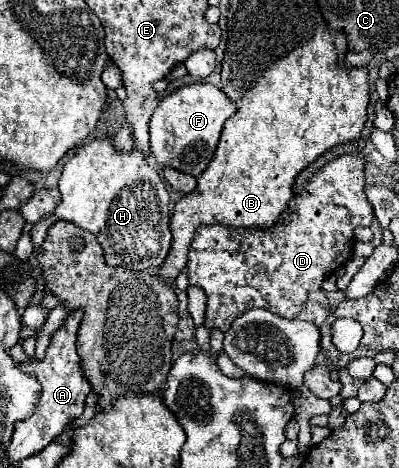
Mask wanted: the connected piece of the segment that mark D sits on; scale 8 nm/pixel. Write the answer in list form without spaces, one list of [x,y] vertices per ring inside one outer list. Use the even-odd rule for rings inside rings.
[[[354,152],[354,154],[342,154],[330,162],[326,162],[316,174],[312,174],[312,178],[308,180],[308,184],[300,190],[300,194],[294,194],[292,202],[288,204],[286,212],[280,214],[280,220],[272,226],[272,228],[258,228],[258,230],[252,230],[252,228],[228,228],[228,226],[222,226],[222,224],[210,224],[210,226],[200,226],[196,230],[196,236],[190,244],[190,252],[188,252],[188,278],[190,278],[190,284],[192,286],[200,286],[206,296],[208,296],[208,308],[206,308],[206,320],[204,320],[204,326],[208,330],[212,328],[218,328],[222,332],[226,332],[230,328],[230,324],[242,316],[244,312],[252,310],[252,308],[264,308],[264,310],[270,310],[282,318],[288,318],[288,320],[294,320],[298,316],[298,312],[302,310],[302,306],[306,304],[308,300],[308,294],[314,292],[314,290],[320,290],[320,284],[322,280],[326,280],[330,274],[334,274],[338,268],[342,268],[350,258],[352,258],[352,248],[354,248],[354,228],[356,226],[370,226],[370,222],[374,220],[374,208],[372,204],[368,202],[366,194],[364,194],[364,186],[366,186],[366,178],[364,178],[364,156],[362,152]]]

